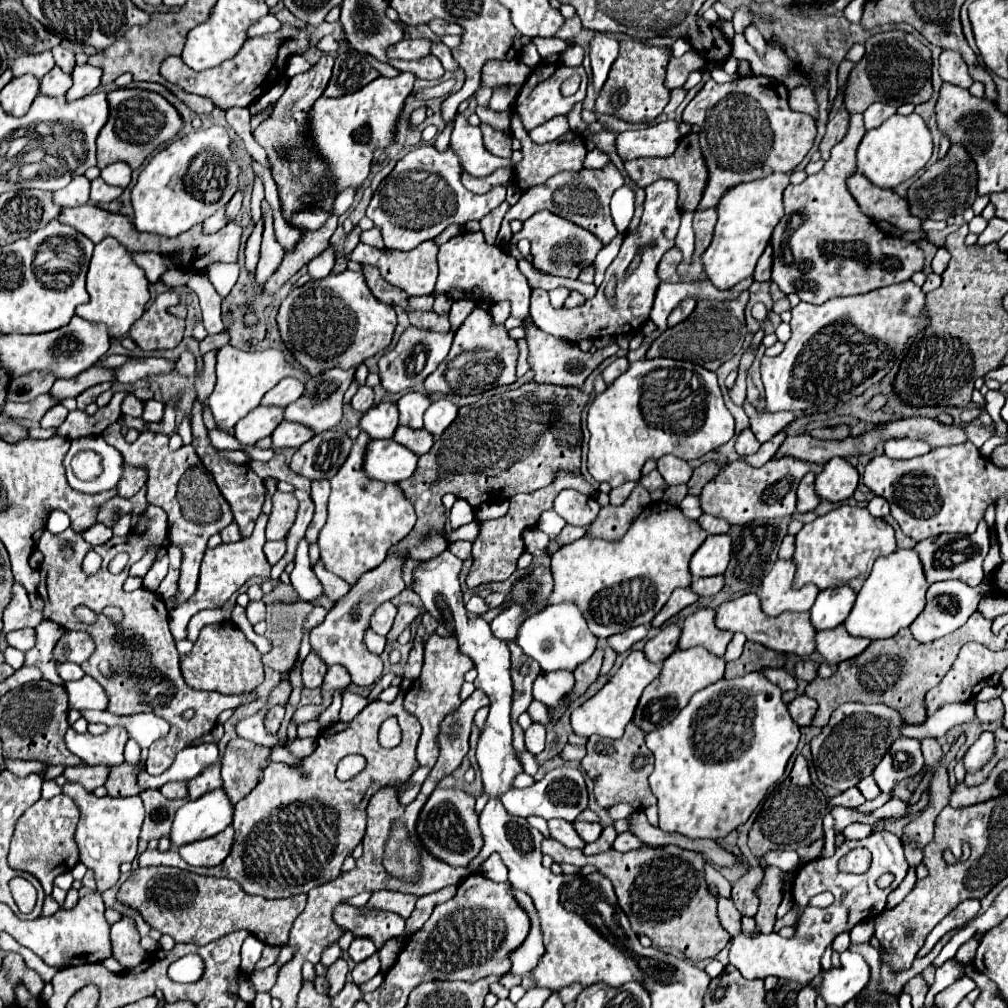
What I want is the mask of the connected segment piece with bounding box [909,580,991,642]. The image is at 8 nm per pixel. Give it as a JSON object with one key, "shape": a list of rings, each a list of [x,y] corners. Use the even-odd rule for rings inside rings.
{"shape":[[[947,580],[947,582],[935,582],[929,586],[927,590],[927,596],[925,596],[925,608],[923,612],[915,618],[915,622],[909,626],[915,640],[919,642],[931,642],[931,640],[937,640],[941,636],[947,636],[951,632],[955,632],[957,628],[961,628],[969,616],[977,610],[981,598],[989,592],[989,584],[983,584],[983,586],[977,586],[977,588],[971,588],[959,580]]]}

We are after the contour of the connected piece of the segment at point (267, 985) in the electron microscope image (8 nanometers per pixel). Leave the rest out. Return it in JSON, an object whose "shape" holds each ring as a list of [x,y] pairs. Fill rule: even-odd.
{"shape":[[[272,965],[264,970],[256,970],[250,975],[250,980],[257,992],[269,992],[277,980],[277,965]]]}

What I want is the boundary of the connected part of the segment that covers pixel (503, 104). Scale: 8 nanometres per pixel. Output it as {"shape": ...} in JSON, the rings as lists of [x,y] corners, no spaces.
{"shape":[[[509,86],[509,90],[495,90],[491,96],[491,102],[489,102],[489,108],[495,112],[509,110],[517,92],[519,92],[519,86]]]}

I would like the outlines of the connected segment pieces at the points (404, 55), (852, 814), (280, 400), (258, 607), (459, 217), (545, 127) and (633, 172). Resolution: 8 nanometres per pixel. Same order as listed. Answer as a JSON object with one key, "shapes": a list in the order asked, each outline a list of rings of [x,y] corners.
{"shapes":[[[[403,38],[397,44],[393,44],[393,46],[387,48],[387,56],[391,60],[415,60],[415,58],[427,56],[431,52],[429,46],[431,44],[425,38],[419,38],[419,40]]],[[[837,806],[835,814],[837,814],[837,824],[835,824],[835,832],[837,832],[837,834],[841,834],[841,832],[845,830],[845,826],[849,826],[851,822],[863,822],[863,824],[873,824],[873,822],[877,822],[877,820],[871,818],[871,816],[865,816],[865,814],[861,814],[861,812],[855,812],[855,810],[849,810],[849,808],[841,808],[841,806]]],[[[283,378],[275,388],[271,388],[261,404],[263,406],[279,406],[279,408],[287,408],[291,402],[295,402],[299,396],[303,394],[303,384],[295,378]]],[[[259,600],[259,602],[249,602],[247,606],[247,618],[251,624],[257,624],[261,620],[265,620],[265,604]]],[[[429,144],[415,148],[415,152],[409,152],[397,162],[367,206],[367,218],[371,218],[381,230],[385,248],[415,248],[419,242],[439,236],[451,224],[463,226],[471,220],[481,220],[505,200],[506,188],[503,186],[497,186],[487,194],[465,190],[461,184],[461,170],[463,168],[451,150],[437,152],[435,146]]],[[[555,116],[555,118],[543,122],[539,128],[533,128],[529,132],[529,136],[535,144],[547,144],[547,142],[553,142],[553,140],[561,138],[565,132],[569,132],[567,118],[565,116]]],[[[689,132],[687,136],[683,136],[679,140],[677,150],[671,156],[667,156],[667,158],[635,158],[635,160],[625,162],[625,170],[641,188],[645,188],[647,184],[651,184],[659,178],[675,180],[679,186],[679,208],[683,212],[697,210],[697,204],[699,204],[703,188],[705,188],[705,180],[707,180],[707,166],[703,164],[703,154],[699,152],[699,140],[697,140],[695,132]]]]}

